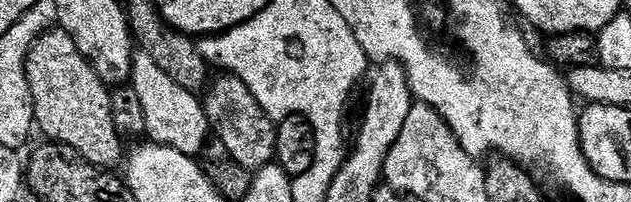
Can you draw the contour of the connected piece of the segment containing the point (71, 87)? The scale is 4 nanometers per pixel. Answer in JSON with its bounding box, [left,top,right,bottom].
[26,28,126,168]

